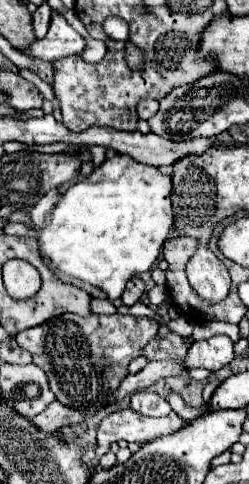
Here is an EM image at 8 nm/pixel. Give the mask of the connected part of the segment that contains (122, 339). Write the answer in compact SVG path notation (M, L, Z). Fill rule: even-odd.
M61 314L57 318L51 318L49 322L35 326L31 330L17 334L17 344L31 352L33 362L47 374L49 386L57 400L71 408L105 408L117 390L119 382L127 376L127 366L133 358L141 356L145 344L157 334L159 324L151 318L135 318L129 314L111 314L111 316L99 316L89 314L85 318L77 314Z

